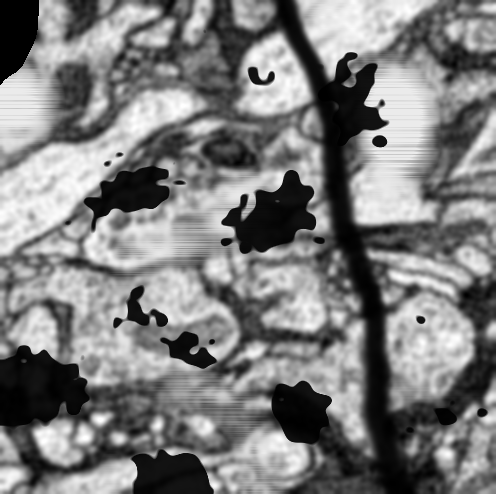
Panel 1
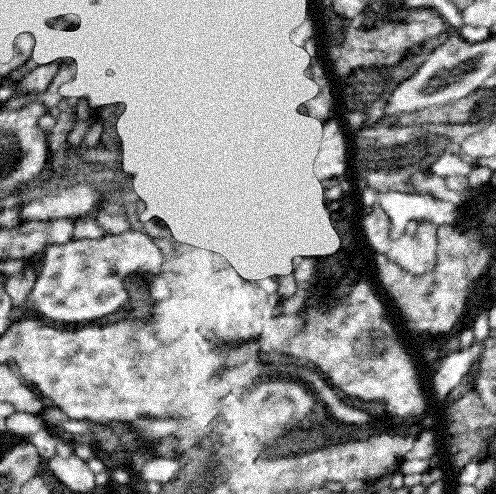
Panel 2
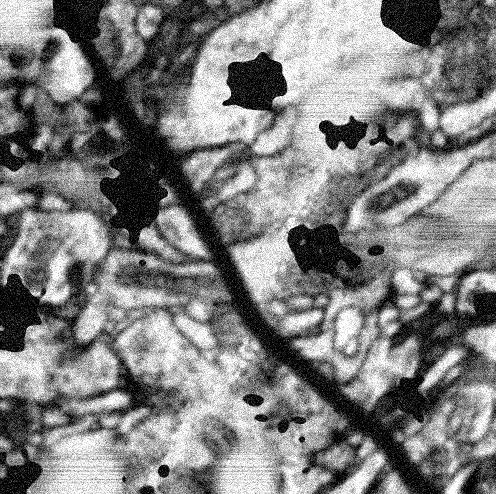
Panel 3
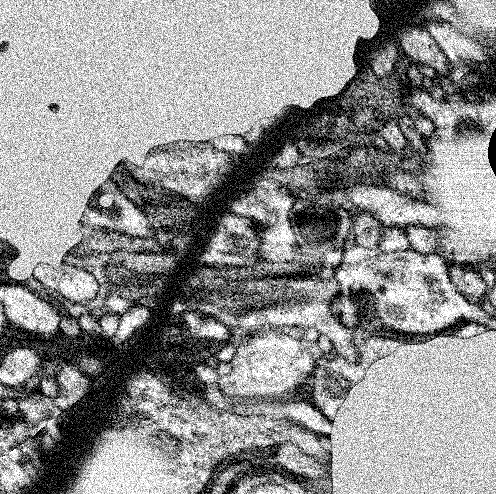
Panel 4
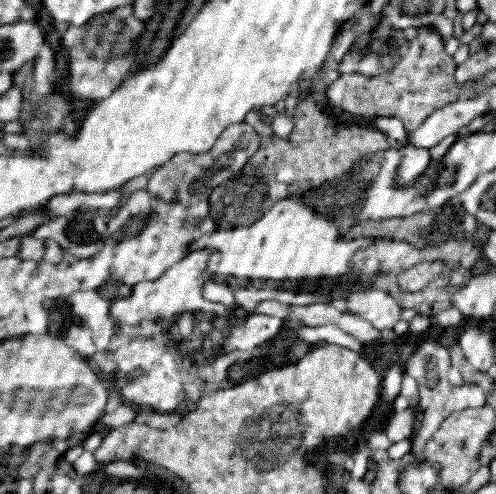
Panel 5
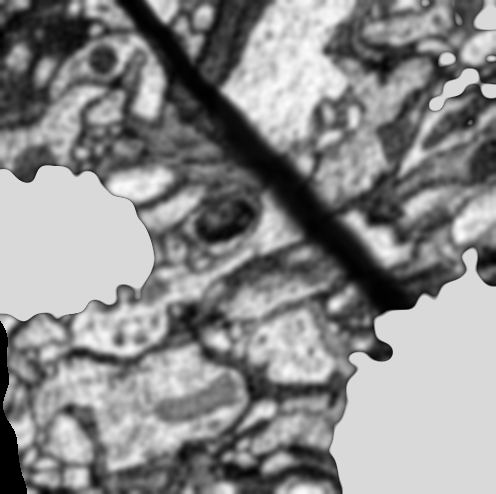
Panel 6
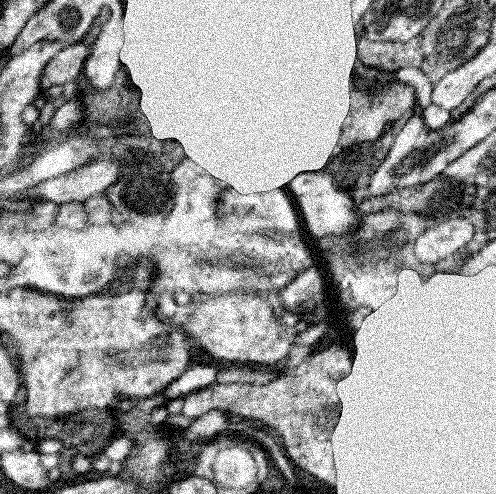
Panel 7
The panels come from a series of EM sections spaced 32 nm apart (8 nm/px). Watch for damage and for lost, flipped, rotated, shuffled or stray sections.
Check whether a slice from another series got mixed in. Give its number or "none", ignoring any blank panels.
none

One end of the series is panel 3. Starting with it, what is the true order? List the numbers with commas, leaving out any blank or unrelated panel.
3, 2, 4, 7, 6, 1, 5

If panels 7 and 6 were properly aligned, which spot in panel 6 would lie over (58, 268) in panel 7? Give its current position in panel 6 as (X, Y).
(111, 328)

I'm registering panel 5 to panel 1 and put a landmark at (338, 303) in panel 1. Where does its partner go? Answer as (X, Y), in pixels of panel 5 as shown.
(194, 380)

